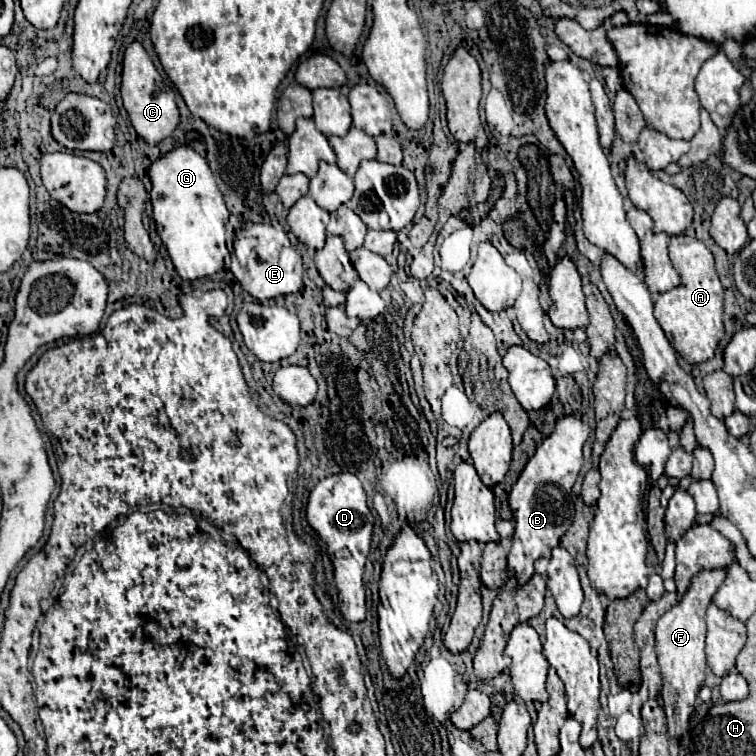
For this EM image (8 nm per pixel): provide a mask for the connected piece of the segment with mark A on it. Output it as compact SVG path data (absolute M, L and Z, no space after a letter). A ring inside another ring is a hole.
M673 236L669 242L669 258L673 268L679 272L681 286L659 294L655 302L655 318L679 356L689 364L701 364L713 358L719 340L725 336L723 286L713 266L713 254L701 240Z

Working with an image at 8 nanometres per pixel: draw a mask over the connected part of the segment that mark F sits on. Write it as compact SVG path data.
M703 570L693 580L677 606L665 612L655 628L655 652L659 658L663 686L661 698L669 722L669 736L679 740L689 726L689 718L697 706L697 694L705 680L705 610L713 594L725 578L725 570Z

